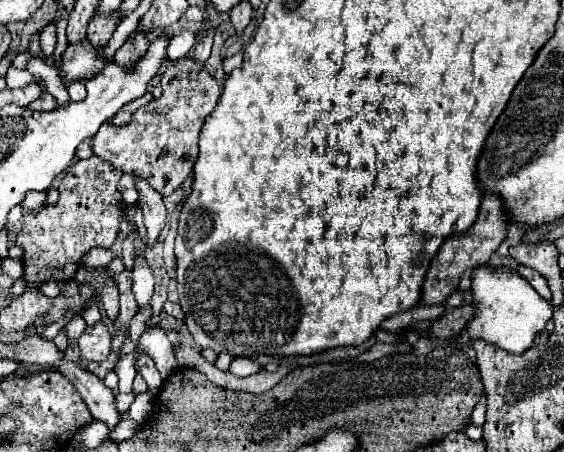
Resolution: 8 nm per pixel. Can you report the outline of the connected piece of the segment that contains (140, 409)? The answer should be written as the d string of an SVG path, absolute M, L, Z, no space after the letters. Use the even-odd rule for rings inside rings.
M149 392L137 394L137 398L135 398L135 402L131 404L127 416L133 418L133 420L139 420L139 422L147 420L147 418L149 418L149 412L151 412L151 402L153 402L153 394L149 394Z

